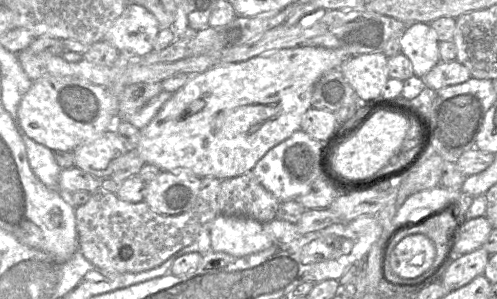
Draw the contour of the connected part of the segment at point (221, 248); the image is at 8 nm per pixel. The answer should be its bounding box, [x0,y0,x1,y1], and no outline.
[211,214,273,257]

